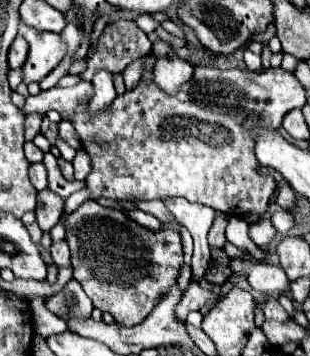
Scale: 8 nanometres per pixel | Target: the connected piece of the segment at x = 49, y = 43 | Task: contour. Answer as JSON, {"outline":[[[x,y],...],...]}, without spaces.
{"outline":[[[19,23],[19,35],[27,39],[29,43],[29,55],[23,63],[23,83],[39,83],[43,81],[61,61],[65,45],[61,45],[61,39],[57,33],[45,33],[35,31],[25,23]]]}

